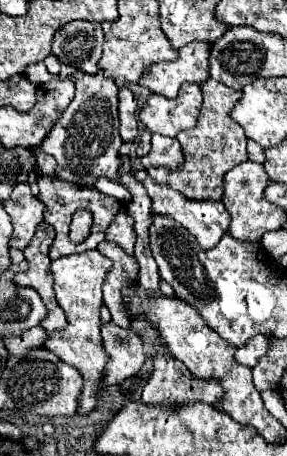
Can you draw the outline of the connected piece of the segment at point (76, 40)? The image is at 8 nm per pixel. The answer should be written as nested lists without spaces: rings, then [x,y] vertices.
[[[70,21],[70,23],[66,23],[54,35],[52,53],[64,63],[74,63],[84,73],[96,73],[98,71],[98,23],[90,23],[90,21]]]

